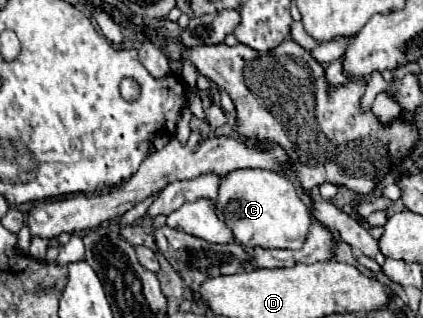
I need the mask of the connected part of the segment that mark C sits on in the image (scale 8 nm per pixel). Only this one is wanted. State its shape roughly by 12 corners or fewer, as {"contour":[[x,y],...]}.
{"contour":[[283,174],[221,176],[215,214],[247,250],[295,250],[311,214]]}

